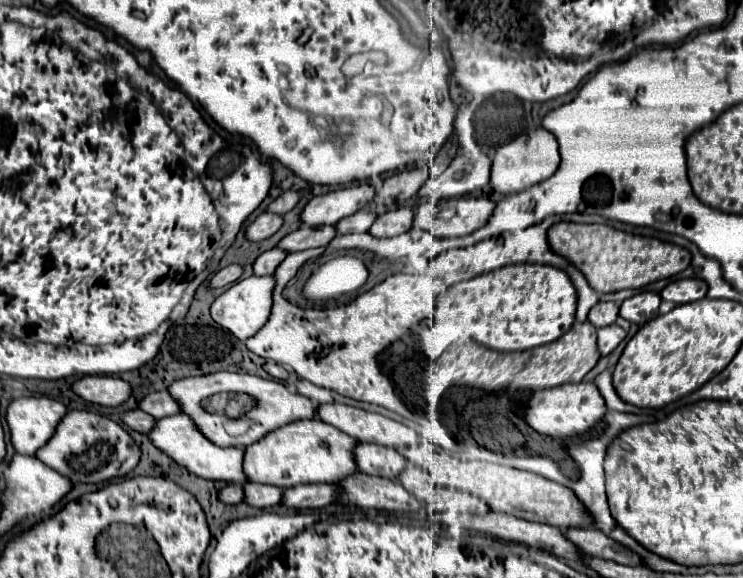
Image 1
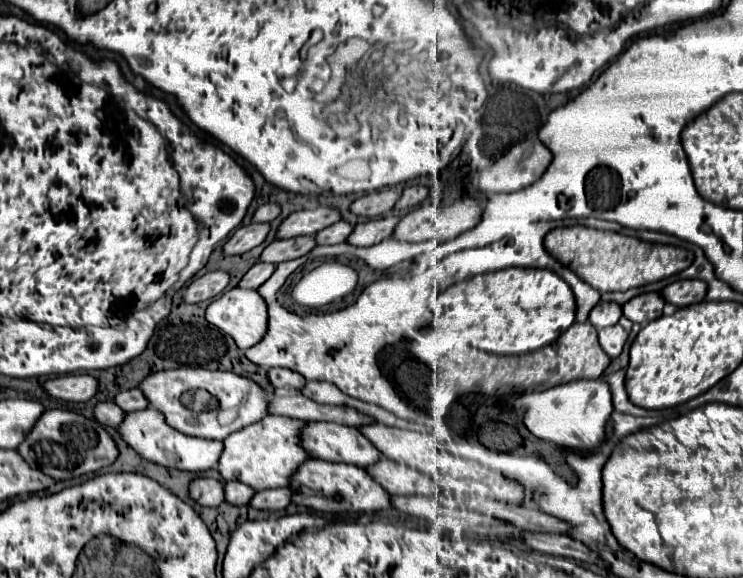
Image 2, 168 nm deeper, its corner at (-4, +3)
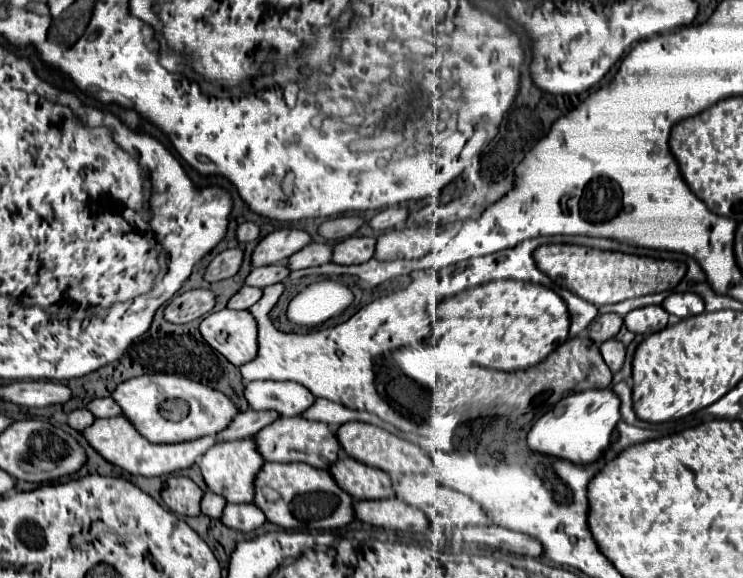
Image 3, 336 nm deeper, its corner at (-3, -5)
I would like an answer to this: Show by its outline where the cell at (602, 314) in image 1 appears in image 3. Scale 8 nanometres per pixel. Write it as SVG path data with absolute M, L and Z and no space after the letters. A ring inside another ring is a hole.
M599 313L593 319L593 323L587 327L587 335L595 343L603 343L603 341L615 337L621 327L623 327L623 317L621 315L617 315L617 313Z

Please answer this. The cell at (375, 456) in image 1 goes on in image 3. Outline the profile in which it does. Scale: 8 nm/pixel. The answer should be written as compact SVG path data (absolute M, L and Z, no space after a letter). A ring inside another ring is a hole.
M301 415L299 417L281 417L279 421L267 425L263 431L255 435L259 451L263 451L265 461L277 461L277 463L309 463L317 469L329 469L341 455L341 443L337 439L337 431L321 421L307 421Z

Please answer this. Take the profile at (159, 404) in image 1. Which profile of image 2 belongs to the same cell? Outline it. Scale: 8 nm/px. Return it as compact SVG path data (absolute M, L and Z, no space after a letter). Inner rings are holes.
M138 389L120 391L120 393L114 397L114 403L116 403L120 409L126 409L126 413L148 407L148 401L144 399L144 395L142 395Z

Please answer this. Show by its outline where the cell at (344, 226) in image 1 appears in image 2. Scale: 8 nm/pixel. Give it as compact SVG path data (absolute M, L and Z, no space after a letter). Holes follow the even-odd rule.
M338 221L338 223L330 225L328 229L316 233L314 239L316 239L316 245L336 245L336 243L344 241L350 233L352 233L352 225L346 221Z

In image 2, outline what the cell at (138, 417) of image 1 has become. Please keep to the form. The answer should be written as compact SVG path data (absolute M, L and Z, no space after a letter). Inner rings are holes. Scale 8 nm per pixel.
M104 401L94 407L94 419L102 425L116 427L124 419L124 411L120 407L116 407L112 401Z

